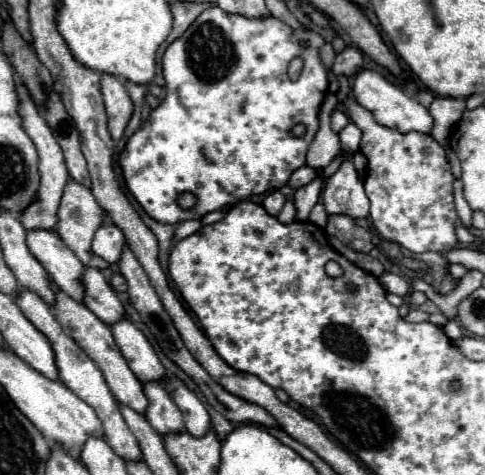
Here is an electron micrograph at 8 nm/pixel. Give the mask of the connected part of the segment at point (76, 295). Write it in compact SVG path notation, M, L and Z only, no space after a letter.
M32 230L28 232L26 238L28 238L30 252L46 268L52 282L72 300L82 302L84 264L78 260L78 256L62 242L62 238L56 232Z

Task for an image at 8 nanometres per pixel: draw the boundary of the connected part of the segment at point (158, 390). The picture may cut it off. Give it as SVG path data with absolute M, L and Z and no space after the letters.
M148 382L148 384L144 384L144 392L150 400L150 406L146 410L146 420L152 424L152 428L160 436L168 436L172 432L180 434L186 430L182 412L178 410L172 396L166 392L166 388L162 384Z

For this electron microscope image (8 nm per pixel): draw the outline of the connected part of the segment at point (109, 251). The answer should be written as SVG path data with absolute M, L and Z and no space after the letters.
M104 224L96 232L94 242L92 242L94 254L98 254L100 258L104 258L110 264L116 264L120 260L120 254L124 250L124 246L126 246L124 232L114 224Z

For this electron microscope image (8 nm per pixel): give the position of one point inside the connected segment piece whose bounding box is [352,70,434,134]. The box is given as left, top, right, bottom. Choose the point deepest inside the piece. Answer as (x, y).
(392, 107)

